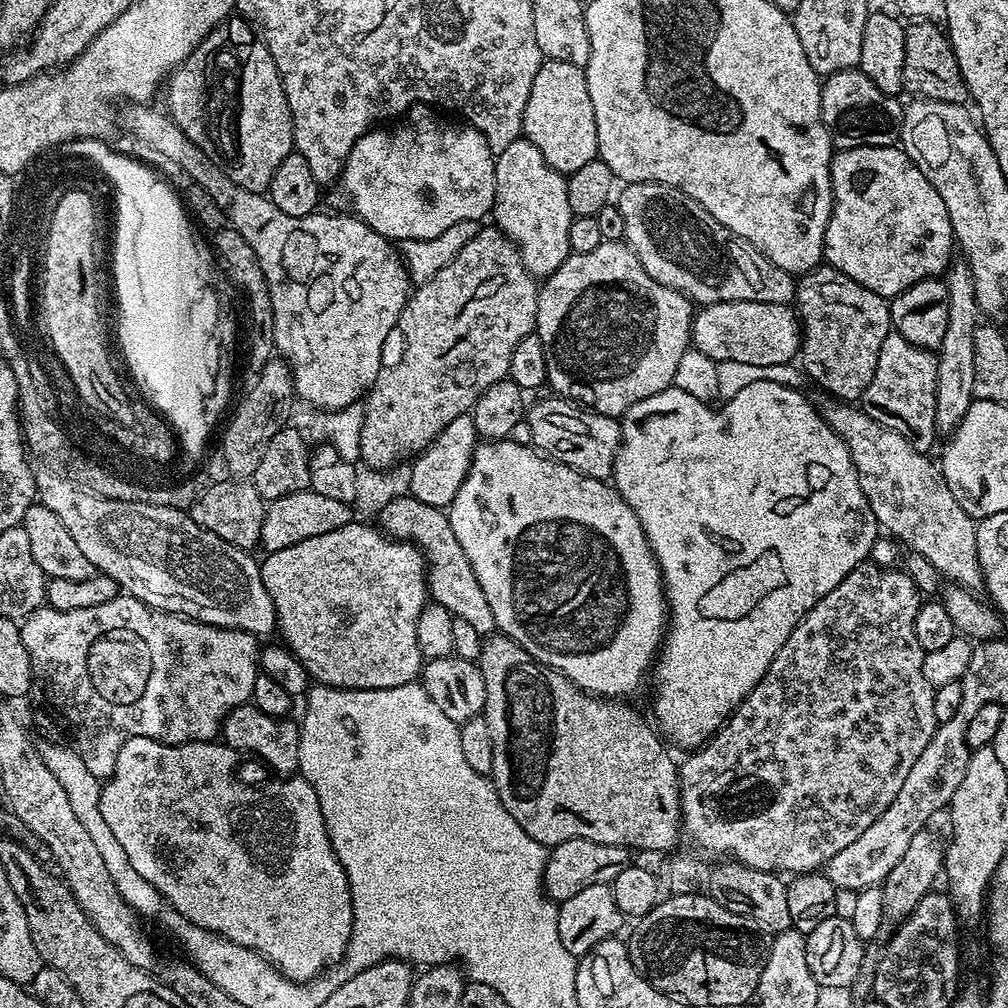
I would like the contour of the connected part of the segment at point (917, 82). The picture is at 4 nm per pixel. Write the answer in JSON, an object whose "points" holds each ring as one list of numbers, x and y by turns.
{"points":[[912,22,904,29,906,34,906,57,903,62,904,92,919,99,964,104,969,101,968,87,961,78,956,55,936,22]]}

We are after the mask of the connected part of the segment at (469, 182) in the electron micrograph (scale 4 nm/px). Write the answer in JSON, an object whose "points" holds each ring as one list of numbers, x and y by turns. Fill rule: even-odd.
{"points":[[414,104,408,109,402,122,400,122,404,124,397,123,395,126,373,127,365,136,358,140,354,146,354,150,346,158,343,172,340,173,339,187,344,187,344,192,348,195,349,202,352,203,353,209,351,208,351,211,354,213,356,219,362,221,366,226,370,226,370,230,382,234,387,240,401,242,406,239,437,238,438,235,445,233,447,229,457,225,458,222,470,222,471,220,477,222,483,221,483,216,487,217,491,213,494,202,496,201,496,156,490,150,490,146,486,142,484,135,478,129,470,128,463,122,447,124,446,121,439,120,435,114,437,115,427,104]]}

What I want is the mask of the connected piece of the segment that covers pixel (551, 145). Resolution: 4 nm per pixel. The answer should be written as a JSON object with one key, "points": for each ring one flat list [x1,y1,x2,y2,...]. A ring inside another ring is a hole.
{"points":[[557,60,541,63,538,74,534,74,534,86,530,86,530,98,526,98,522,136,538,146,550,167,565,174,597,159,598,126,594,122,594,102,590,102,584,68,574,66,574,62]]}

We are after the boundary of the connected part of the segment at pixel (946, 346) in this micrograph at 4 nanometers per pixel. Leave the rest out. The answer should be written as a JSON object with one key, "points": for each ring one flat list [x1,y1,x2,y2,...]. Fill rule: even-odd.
{"points":[[956,262,946,273,950,298,950,322,946,322,946,335,936,356,938,390,936,391,936,431,940,434,955,432,966,410,974,399,974,330,981,323,982,313,974,294,974,278,967,263]]}

